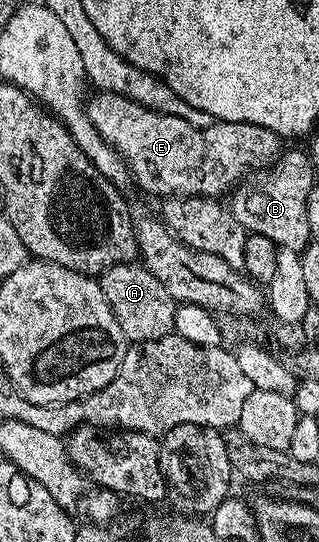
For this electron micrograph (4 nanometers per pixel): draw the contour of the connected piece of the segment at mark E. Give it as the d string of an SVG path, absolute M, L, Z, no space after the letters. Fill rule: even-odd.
M102 90L86 101L85 107L93 126L101 134L105 143L119 151L127 168L131 171L134 183L140 184L145 191L163 192L172 196L209 196L222 197L230 193L244 178L250 177L256 170L268 167L280 155L281 138L265 126L246 124L245 122L212 122L204 128L194 128L185 118L177 118L173 114L161 114L157 110L149 110L127 96L119 96L115 92Z

